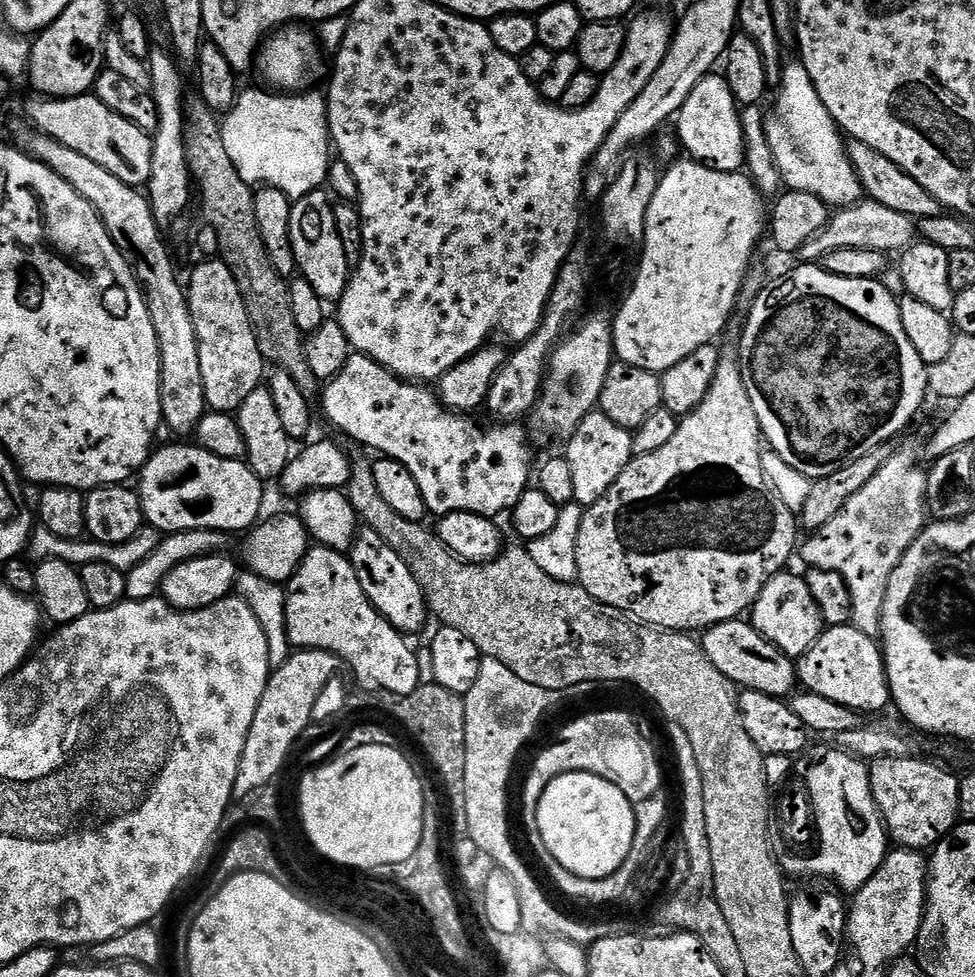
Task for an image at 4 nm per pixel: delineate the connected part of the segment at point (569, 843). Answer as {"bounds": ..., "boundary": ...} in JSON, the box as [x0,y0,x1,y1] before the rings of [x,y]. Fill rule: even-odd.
{"bounds":[536,772,636,878],"boundary":[[[571,772],[554,778],[554,782],[546,786],[536,813],[546,850],[578,878],[606,878],[614,874],[630,854],[636,833],[635,807],[618,786],[594,774]]]}

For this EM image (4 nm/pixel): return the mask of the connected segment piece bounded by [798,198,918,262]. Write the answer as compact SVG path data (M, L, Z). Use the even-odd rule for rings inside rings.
M864 198L859 203L841 208L831 213L828 225L798 253L804 262L820 262L837 252L846 250L866 250L867 252L883 252L885 254L903 253L918 240L918 224L906 214L898 214L898 210L889 210L878 202Z

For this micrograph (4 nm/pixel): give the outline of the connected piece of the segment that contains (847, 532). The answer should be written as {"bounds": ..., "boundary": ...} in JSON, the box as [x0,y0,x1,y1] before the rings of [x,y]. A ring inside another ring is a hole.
{"bounds":[798,451,930,636],"boundary":[[[893,451],[882,470],[826,526],[799,545],[798,556],[808,563],[809,569],[830,570],[844,579],[850,590],[850,624],[862,634],[880,636],[884,599],[890,591],[888,583],[898,572],[904,554],[913,551],[912,543],[919,538],[924,523],[930,520],[927,485],[928,473],[923,467],[916,468],[915,454]]]}

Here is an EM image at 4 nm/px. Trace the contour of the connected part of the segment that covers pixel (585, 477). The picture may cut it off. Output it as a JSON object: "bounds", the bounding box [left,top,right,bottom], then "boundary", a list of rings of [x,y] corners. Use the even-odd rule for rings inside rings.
{"bounds":[566,410,633,509],"boundary":[[[593,410],[582,418],[582,422],[567,437],[566,455],[572,468],[572,481],[574,481],[574,501],[581,504],[584,509],[590,507],[614,482],[618,482],[618,474],[626,470],[626,466],[633,458],[632,432],[627,428],[618,426],[618,422],[606,418],[606,414],[599,410]]]}

